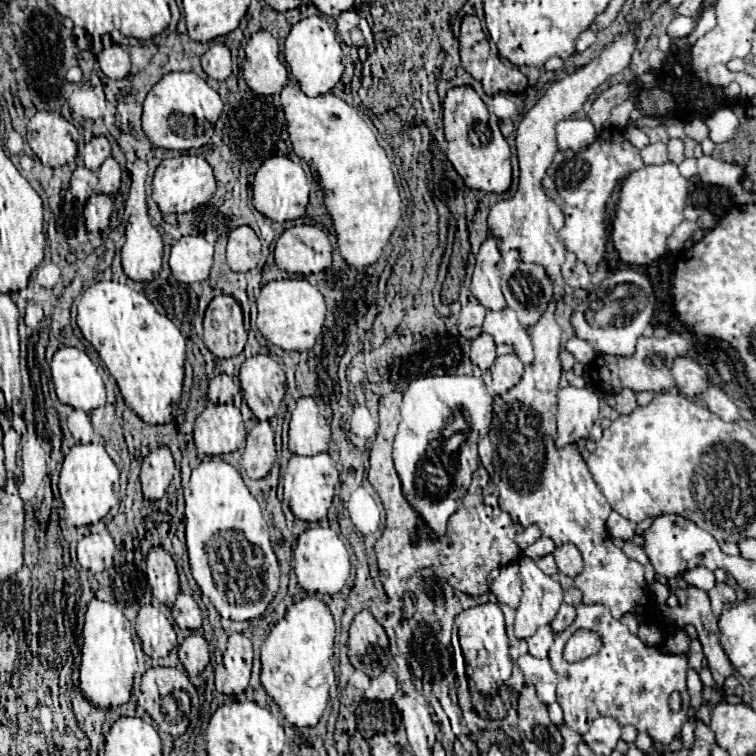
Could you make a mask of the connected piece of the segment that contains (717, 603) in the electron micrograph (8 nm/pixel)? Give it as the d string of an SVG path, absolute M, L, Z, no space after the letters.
M718 582L710 592L708 592L710 600L712 600L712 612L718 616L722 612L722 606L726 600L734 600L734 588L728 582Z

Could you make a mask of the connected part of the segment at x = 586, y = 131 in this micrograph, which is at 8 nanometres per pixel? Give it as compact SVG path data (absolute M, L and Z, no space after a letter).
M568 118L556 126L556 140L560 152L566 150L580 152L582 148L588 148L596 140L596 128L590 120Z

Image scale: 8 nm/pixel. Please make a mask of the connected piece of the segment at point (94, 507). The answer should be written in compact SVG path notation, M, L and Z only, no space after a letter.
M74 444L70 448L70 452L64 457L58 490L60 490L60 498L64 502L64 520L68 526L70 524L72 526L96 524L110 512L112 506L116 506L120 502L120 498L118 498L118 468L102 444Z

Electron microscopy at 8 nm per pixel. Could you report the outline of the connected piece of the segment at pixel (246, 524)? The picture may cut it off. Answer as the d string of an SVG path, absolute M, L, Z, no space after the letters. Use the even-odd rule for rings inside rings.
M220 458L192 470L184 490L186 544L192 576L222 618L252 620L264 614L278 592L280 568L268 538L262 508L246 488L240 472ZM270 560L270 568L266 568Z

